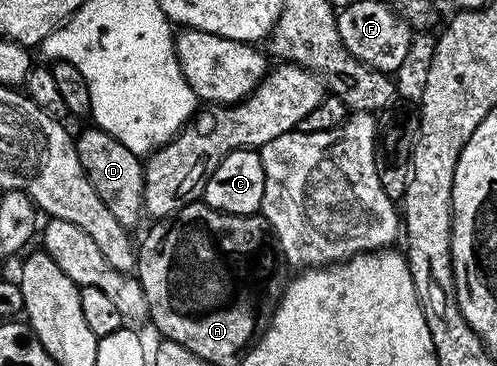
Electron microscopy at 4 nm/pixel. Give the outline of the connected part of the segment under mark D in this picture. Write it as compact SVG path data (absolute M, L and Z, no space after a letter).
M88 127L81 134L76 134L75 144L79 163L91 183L95 187L95 195L107 203L107 211L119 219L119 223L126 227L134 227L143 218L145 200L143 187L145 186L145 167L142 158L136 153L127 151L119 139L115 139L107 131L96 127Z

